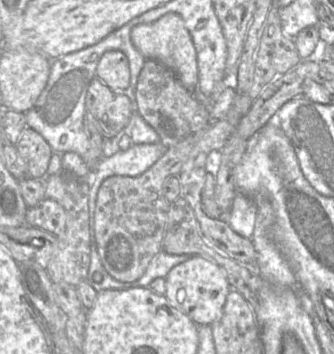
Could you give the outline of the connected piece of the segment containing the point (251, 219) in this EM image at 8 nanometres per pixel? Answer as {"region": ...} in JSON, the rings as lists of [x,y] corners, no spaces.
{"region":[[[237,193],[230,210],[221,220],[225,221],[238,235],[252,241],[257,212],[254,198]]]}

